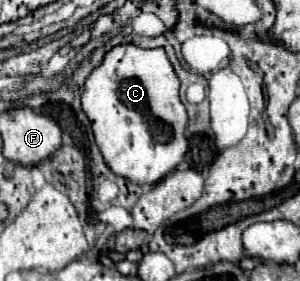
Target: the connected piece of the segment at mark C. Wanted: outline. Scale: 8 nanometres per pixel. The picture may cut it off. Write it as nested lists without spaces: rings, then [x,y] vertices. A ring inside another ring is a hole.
[[[133,43],[117,45],[109,49],[99,67],[91,71],[81,93],[83,111],[91,121],[95,143],[103,153],[107,167],[137,185],[153,185],[157,179],[165,177],[173,167],[177,167],[187,151],[185,127],[187,113],[179,101],[179,79],[161,47],[141,49]]]

